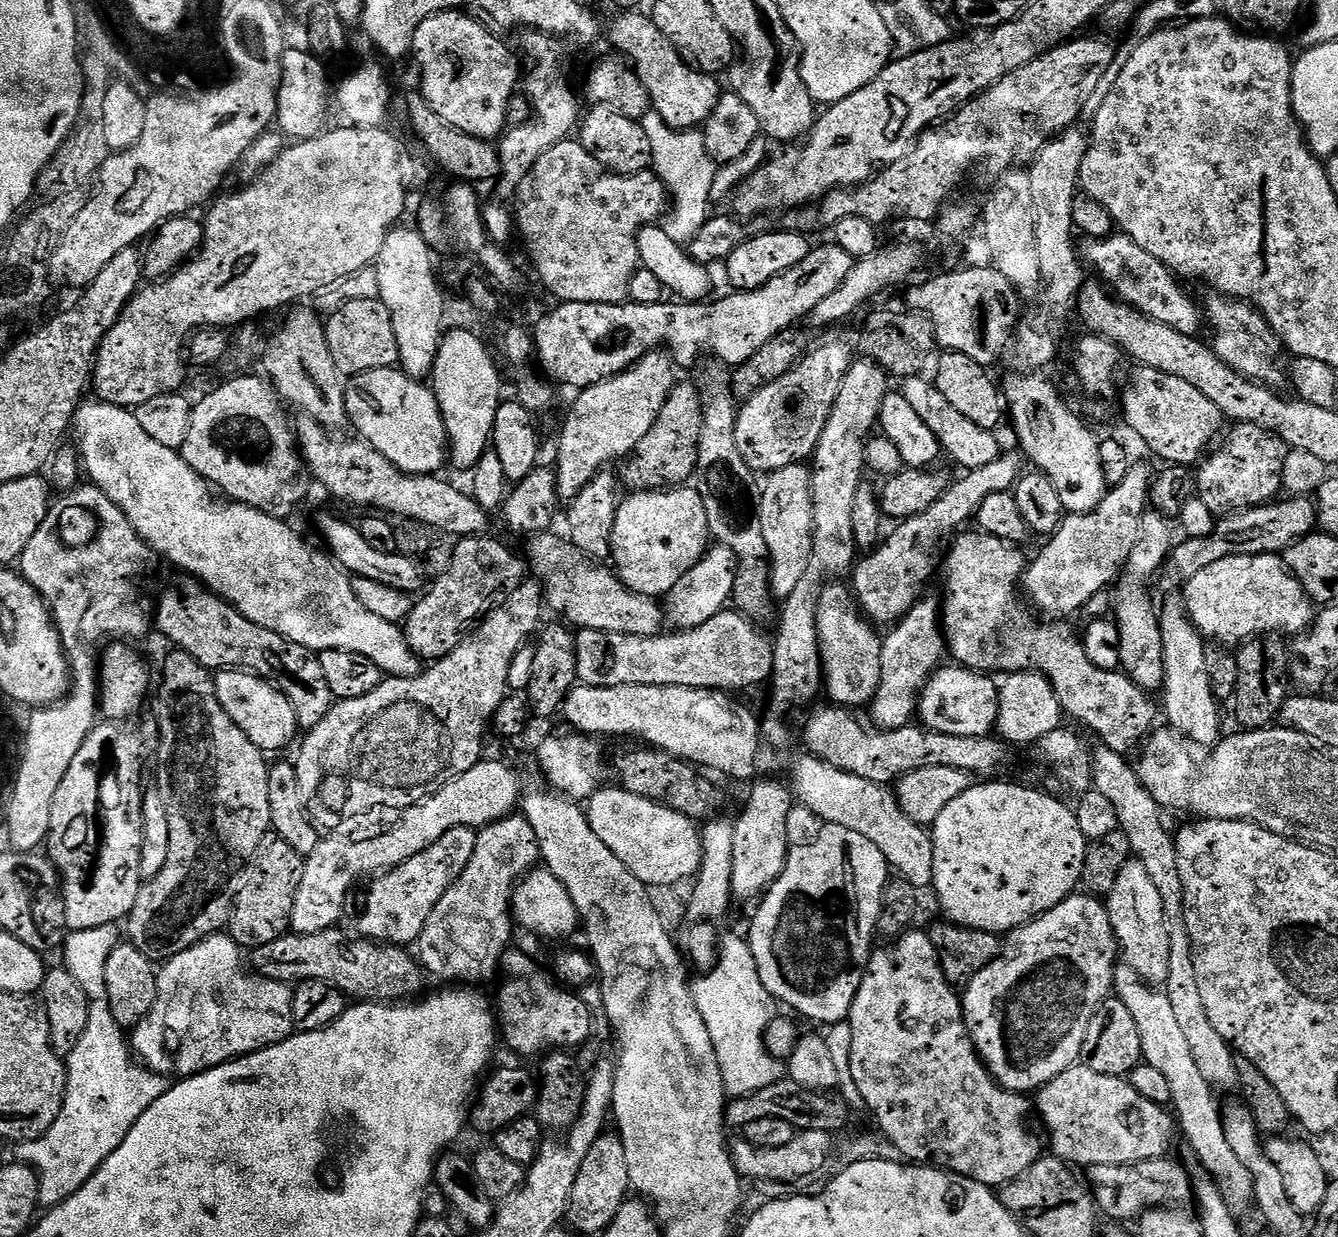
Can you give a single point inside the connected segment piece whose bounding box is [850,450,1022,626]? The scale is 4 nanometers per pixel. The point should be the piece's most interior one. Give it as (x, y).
(888, 582)

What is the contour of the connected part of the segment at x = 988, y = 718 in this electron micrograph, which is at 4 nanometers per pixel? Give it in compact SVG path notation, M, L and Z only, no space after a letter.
M941 666L933 672L928 680L928 685L924 687L924 691L920 693L920 706L918 709L918 720L923 727L928 728L932 732L941 732L942 734L962 734L962 738L978 738L979 736L987 736L995 729L996 719L998 718L1000 706L1000 690L997 681L992 681L993 677L988 674L981 674L979 671L965 668L963 666Z

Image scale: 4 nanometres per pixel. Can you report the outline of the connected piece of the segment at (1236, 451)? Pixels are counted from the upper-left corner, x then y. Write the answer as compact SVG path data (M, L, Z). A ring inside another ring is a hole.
M1236 424L1223 437L1224 445L1220 449L1209 451L1201 459L1194 472L1194 492L1203 504L1213 512L1216 518L1227 516L1230 512L1241 512L1243 508L1256 508L1259 504L1275 501L1282 492L1282 466L1286 462L1286 454L1290 451L1280 436L1275 436L1270 430L1253 424ZM1227 460L1241 460L1244 468L1212 468L1215 464L1224 464Z

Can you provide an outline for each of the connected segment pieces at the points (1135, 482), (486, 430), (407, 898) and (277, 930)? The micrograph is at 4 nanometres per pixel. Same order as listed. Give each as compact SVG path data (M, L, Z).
M1138 462L1133 463L1129 470L1129 473L1126 474L1126 478L1122 480L1122 482L1118 482L1117 484L1111 485L1108 491L1105 492L1104 497L1102 498L1102 502L1098 502L1098 506L1094 510L1090 510L1089 512L1074 512L1068 515L1065 515L1064 521L1058 526L1058 530L1052 533L1051 536L1047 537L1044 549L1041 550L1040 553L1037 554L1036 557L1031 557L1030 563L1026 568L1026 575L1022 581L1022 588L1025 593L1028 592L1032 595L1032 600L1037 604L1038 607L1041 608L1044 612L1049 612L1049 617L1052 618L1072 618L1068 616L1072 616L1076 611L1083 609L1086 605L1089 604L1099 592L1105 591L1109 586L1107 584L1115 585L1117 583L1118 577L1123 573L1124 566L1127 564L1128 559L1130 558L1130 554L1134 551L1134 546L1138 546L1138 538L1140 537L1140 531L1142 530L1142 514L1144 512L1149 511L1150 508L1150 489L1152 486L1152 481L1154 479L1153 469L1148 469L1144 464L1138 464Z
M468 328L445 331L438 350L438 358L432 367L430 387L436 396L444 424L448 427L450 460L460 468L471 470L489 451L494 430L494 418L502 403L500 396L500 372L490 349L480 336Z
M475 828L450 830L442 834L442 838L434 842L434 846L422 850L422 854L373 879L376 881L373 882L372 889L368 892L368 901L364 904L359 935L382 944L415 945L426 926L426 918L430 918L442 894L446 894L446 890L450 890L450 886L466 870L476 849L476 833Z
M269 834L264 837L256 859L240 885L240 892L228 919L227 935L231 936L241 949L255 950L289 935L292 926L294 898L302 882L305 857L294 850L294 846L284 842L280 836Z

